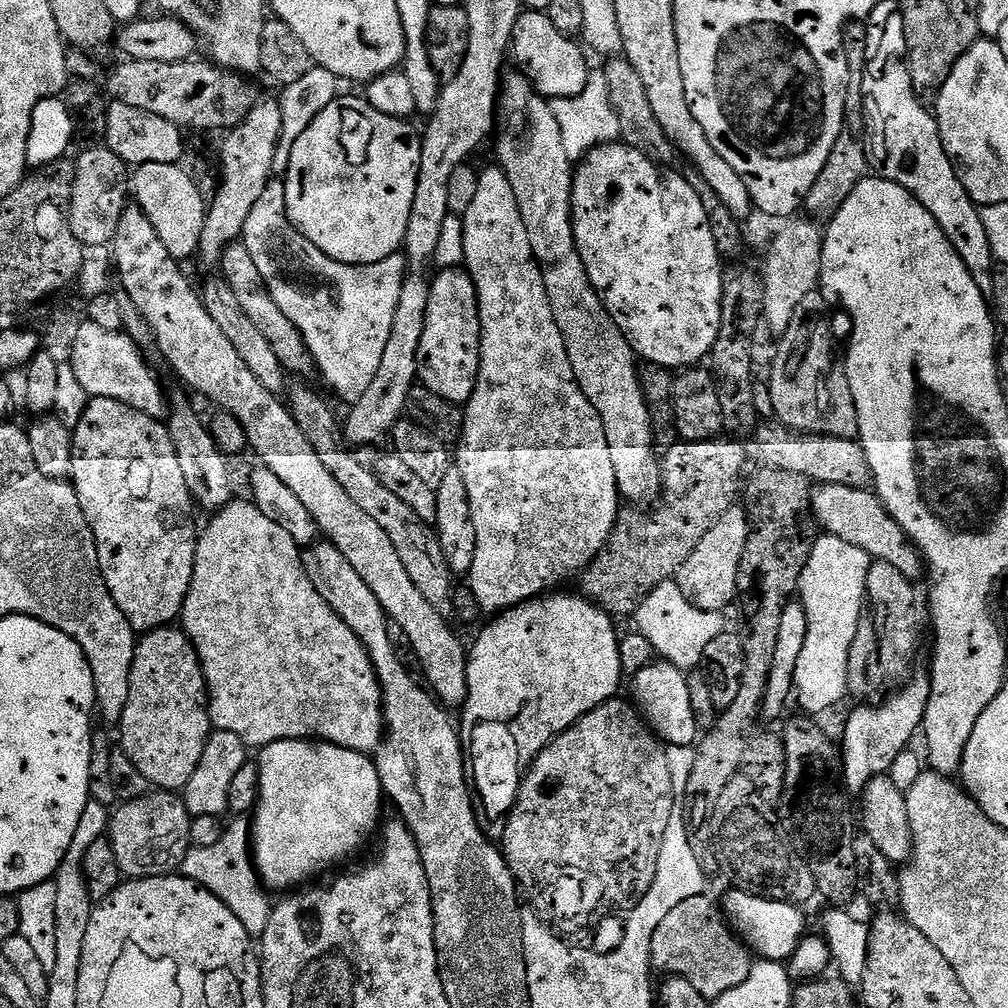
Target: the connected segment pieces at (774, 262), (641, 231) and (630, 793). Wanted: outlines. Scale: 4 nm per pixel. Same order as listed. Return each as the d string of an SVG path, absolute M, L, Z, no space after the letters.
M792 218L785 223L784 229L767 245L768 257L764 260L764 318L763 323L773 332L773 337L780 337L790 326L790 318L794 310L798 310L798 302L806 298L806 294L817 291L822 270L822 246L824 232L815 219Z
M623 142L603 144L594 150L590 150L574 168L572 177L572 225L574 226L576 249L586 266L586 274L590 278L594 290L600 295L600 301L606 306L610 318L630 342L633 352L641 361L647 362L657 369L676 368L675 370L684 370L689 366L699 365L703 361L700 359L703 356L705 359L711 353L714 342L718 338L718 326L722 318L724 268L718 246L714 246L714 234L710 234L708 215L706 210L702 210L702 198L698 198L698 194L694 194L690 182L683 175L663 176L659 171L663 172L656 161Z
M620 699L607 700L602 706L590 710L590 714L586 714L574 726L567 728L562 735L551 740L534 757L530 767L525 771L524 779L520 781L520 793L515 806L508 813L508 825L504 831L502 841L504 860L510 866L513 876L516 877L516 883L522 889L527 903L529 900L533 904L529 905L549 928L568 938L572 938L575 932L580 932L583 928L591 929L599 923L601 917L613 915L617 911L616 907L619 906L620 900L612 893L612 883L616 880L616 872L612 868L632 868L633 897L642 897L650 890L655 872L658 870L659 850L662 846L663 835L666 834L666 826L670 824L671 812L678 807L678 797L674 792L674 783L671 781L665 745L645 724L643 715L627 699L626 701Z

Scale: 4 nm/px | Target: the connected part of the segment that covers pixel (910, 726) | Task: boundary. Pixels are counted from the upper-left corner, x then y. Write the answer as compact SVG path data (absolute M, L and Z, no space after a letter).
M913 675L895 694L885 695L885 700L880 705L872 702L867 706L856 706L860 708L849 714L848 721L844 724L844 744L842 740L844 786L849 793L863 793L864 787L871 780L891 773L898 754L905 752L911 745L908 743L915 736L917 739L932 693L932 682L927 675L915 676Z

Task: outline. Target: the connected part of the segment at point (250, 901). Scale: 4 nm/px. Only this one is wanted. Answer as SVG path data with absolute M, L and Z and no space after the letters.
M229 819L222 838L214 846L189 847L182 874L187 880L210 890L210 894L217 896L228 909L236 913L236 917L243 920L248 936L262 938L266 934L274 904L271 899L268 901L269 889L265 888L252 859L252 825L247 819Z

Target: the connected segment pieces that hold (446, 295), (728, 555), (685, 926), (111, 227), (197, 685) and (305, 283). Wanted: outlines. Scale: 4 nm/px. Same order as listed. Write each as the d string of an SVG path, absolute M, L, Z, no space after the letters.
M448 266L440 270L436 277L433 275L428 289L430 298L424 315L422 342L418 346L416 374L419 383L438 394L438 398L464 406L474 394L474 386L480 373L480 299L470 274L460 266Z
M734 506L710 526L710 531L698 546L694 546L694 554L682 562L680 569L674 577L678 590L686 594L686 598L698 610L710 610L723 613L737 603L736 583L738 582L738 570L742 562L742 550L746 550L748 541L748 514L743 507Z
M704 894L688 898L668 913L654 933L650 954L657 973L686 978L710 1002L740 986L754 963L751 951L732 931L719 905Z
M88 146L85 148L88 149L80 157L75 157L74 160L76 173L72 183L72 199L67 213L68 225L74 238L78 238L78 242L83 244L85 249L92 250L92 248L102 247L103 244L104 247L111 245L113 238L116 237L116 227L120 221L120 215L130 204L130 168L122 158L118 158L118 154L111 152L107 146Z
M176 626L143 633L139 637L130 670L130 698L126 698L122 718L118 721L119 747L153 789L179 793L186 782L190 782L194 770L198 770L202 750L206 750L206 742L214 731L208 702L208 683L204 680L200 659L188 635Z
M280 178L269 180L258 202L254 202L254 210L250 210L250 218L246 218L244 223L242 242L254 257L269 294L274 302L278 302L278 310L290 318L292 325L303 336L316 364L318 376L347 402L355 402L362 394L366 394L366 389L370 387L370 382L374 382L374 374L378 374L378 366L382 363L382 353L390 338L390 326L394 326L398 294L402 294L402 282L406 275L405 257L397 254L373 264L343 264L322 254L322 250L318 250L318 246L314 246L314 242L307 240L290 222L284 181Z

